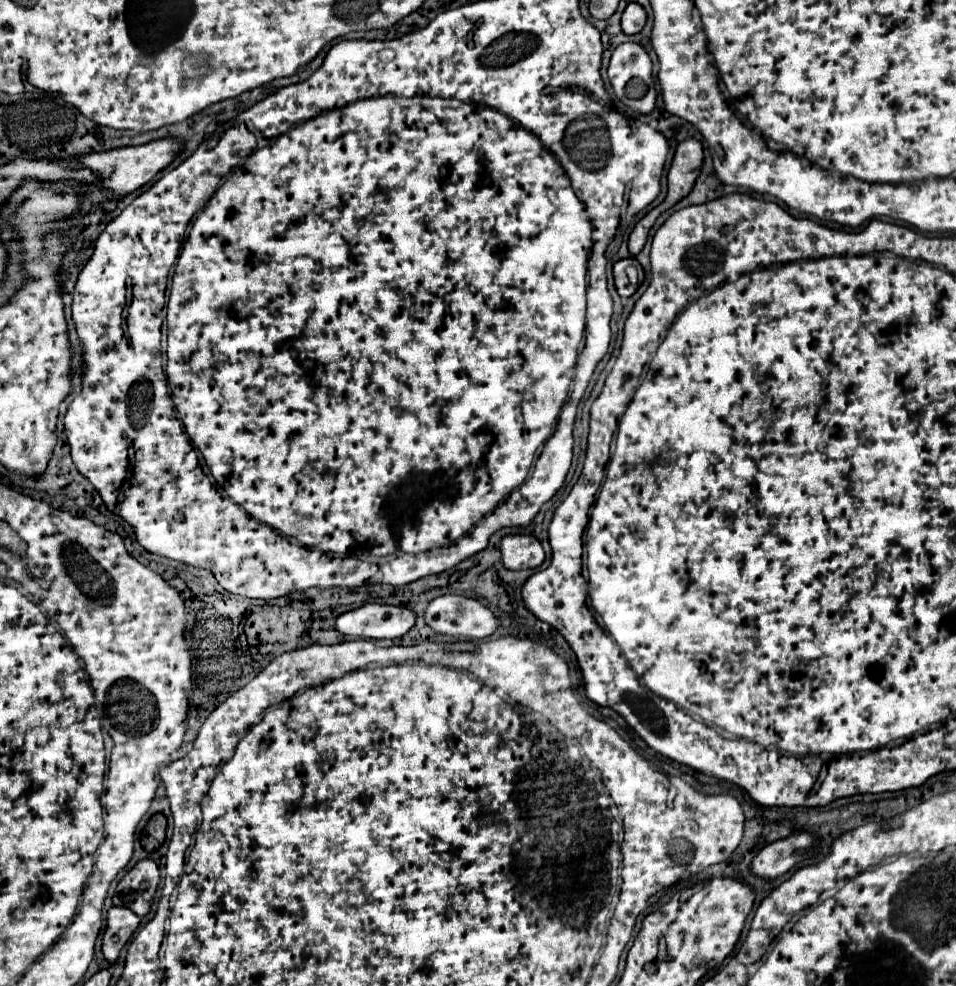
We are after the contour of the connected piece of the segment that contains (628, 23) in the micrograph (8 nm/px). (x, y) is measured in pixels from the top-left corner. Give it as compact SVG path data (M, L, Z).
M629 4L621 18L621 28L625 34L639 34L647 22L647 14L641 4Z

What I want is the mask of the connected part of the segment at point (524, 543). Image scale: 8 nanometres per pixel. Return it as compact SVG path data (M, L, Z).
M525 534L505 536L501 542L501 554L503 554L503 566L507 570L539 568L545 560L541 542L535 536Z

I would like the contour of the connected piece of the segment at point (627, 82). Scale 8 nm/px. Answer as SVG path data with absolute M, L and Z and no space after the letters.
M625 42L615 48L607 70L617 98L645 114L655 108L657 100L651 68L651 58L643 46Z

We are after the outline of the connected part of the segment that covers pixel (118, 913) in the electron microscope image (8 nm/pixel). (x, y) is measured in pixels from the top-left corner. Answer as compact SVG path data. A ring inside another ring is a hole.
M111 908L107 914L107 928L103 934L103 956L109 962L115 962L121 948L129 942L137 930L141 918L127 908Z

